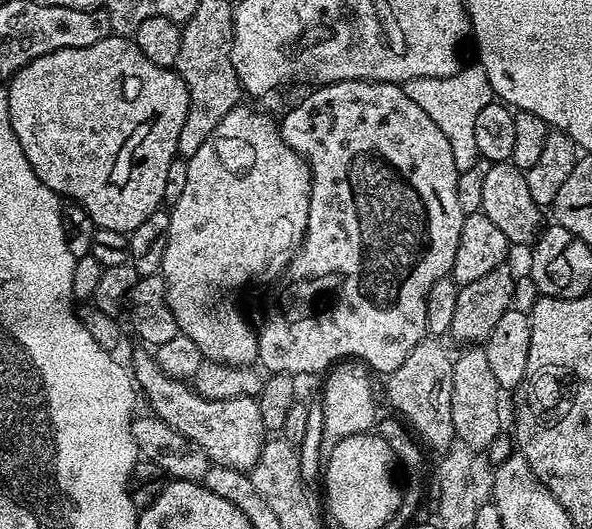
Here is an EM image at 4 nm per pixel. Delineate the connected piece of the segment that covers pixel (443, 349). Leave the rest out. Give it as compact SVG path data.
M425 337L416 347L411 350L409 357L397 365L386 376L387 379L387 399L396 407L398 414L405 420L408 428L428 448L432 447L436 453L442 453L456 442L455 430L453 429L453 365L455 360L452 352L447 352L447 347L435 337Z

